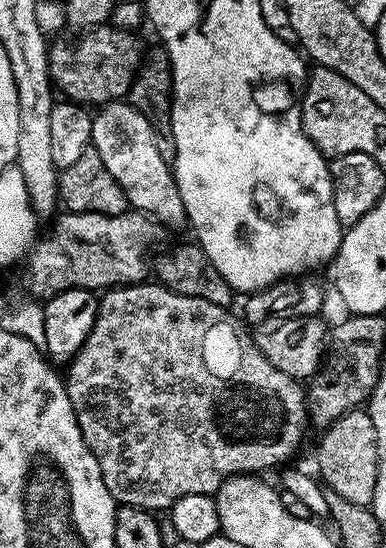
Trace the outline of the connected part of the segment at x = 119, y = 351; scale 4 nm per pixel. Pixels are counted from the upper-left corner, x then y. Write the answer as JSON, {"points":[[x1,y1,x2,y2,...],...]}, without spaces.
{"points":[[152,280,103,291,96,307,94,328,90,336,86,336,83,348,67,363,68,375,65,373,62,381,64,389,68,391,68,399,84,442,98,460,102,480,117,503,137,506,149,512,168,512,182,496,215,495,224,479,234,474,264,472,260,470,268,470,271,466,286,461,299,448,300,441,304,438,304,426,306,427,309,421,305,387,297,379,286,376,286,372,278,372,278,368,274,368,274,364,270,364,270,360,262,356,253,335,245,329,237,315,236,319,231,314,232,312,231,309,218,304,210,304,210,300,176,294]]}

